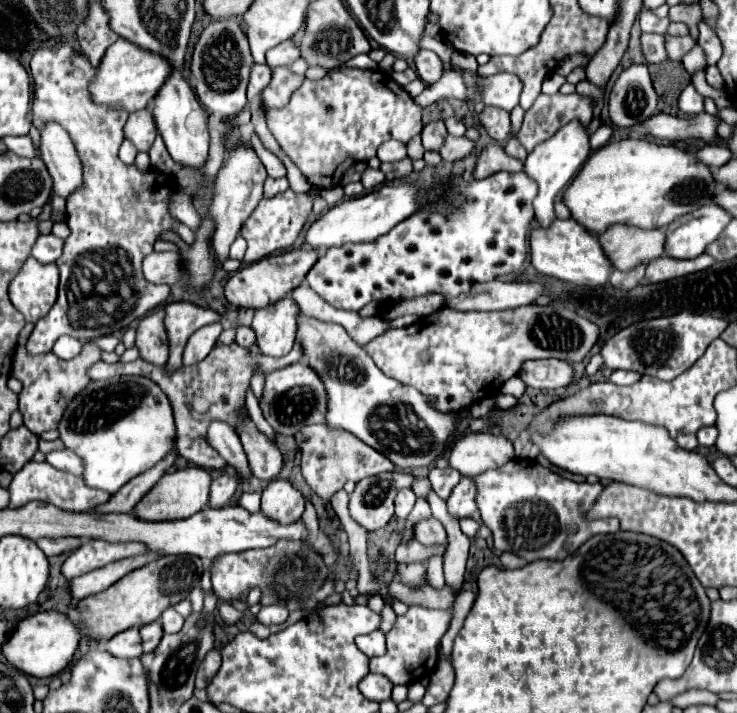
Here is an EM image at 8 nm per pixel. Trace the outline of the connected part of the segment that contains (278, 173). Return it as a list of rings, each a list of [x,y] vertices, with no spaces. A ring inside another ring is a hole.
[[[252,134],[250,144],[252,144],[252,148],[256,150],[258,158],[262,160],[262,164],[266,166],[266,170],[268,170],[268,174],[270,174],[272,178],[284,178],[284,176],[286,176],[286,168],[284,168],[284,164],[282,164],[270,150],[266,150],[266,148],[262,146],[258,134]]]

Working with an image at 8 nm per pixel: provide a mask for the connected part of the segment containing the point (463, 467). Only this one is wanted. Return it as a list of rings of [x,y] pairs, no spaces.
[[[474,432],[462,436],[450,450],[450,466],[462,476],[478,476],[486,470],[500,468],[514,458],[512,442],[502,434]]]

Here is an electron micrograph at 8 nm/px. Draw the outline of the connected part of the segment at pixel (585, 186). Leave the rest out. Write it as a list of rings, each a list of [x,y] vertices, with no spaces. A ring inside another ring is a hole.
[[[622,140],[622,142],[610,142],[596,150],[582,170],[576,174],[572,184],[566,188],[562,202],[568,206],[570,216],[580,222],[588,232],[600,234],[604,228],[612,224],[624,224],[624,226],[636,226],[642,230],[662,228],[676,220],[678,216],[684,216],[688,212],[694,212],[696,208],[710,204],[712,196],[716,192],[718,184],[712,182],[712,172],[704,168],[688,150],[678,150],[674,146],[656,144],[650,140]]]

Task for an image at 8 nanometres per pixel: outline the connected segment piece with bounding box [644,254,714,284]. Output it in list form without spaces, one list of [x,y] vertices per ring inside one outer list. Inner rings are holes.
[[[702,254],[702,256],[692,258],[692,260],[676,260],[676,258],[670,258],[670,256],[660,256],[660,258],[656,258],[648,264],[644,284],[654,284],[654,282],[666,282],[666,280],[672,280],[672,278],[680,278],[680,276],[710,268],[712,264],[714,264],[714,260],[708,254]]]

